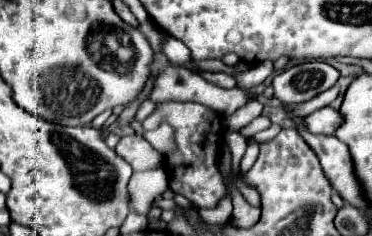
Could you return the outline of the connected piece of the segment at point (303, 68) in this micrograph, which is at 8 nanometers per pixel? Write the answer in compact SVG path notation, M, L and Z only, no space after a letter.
M304 61L282 73L272 81L274 95L284 103L300 103L316 97L318 93L330 89L338 81L340 73L324 61Z

